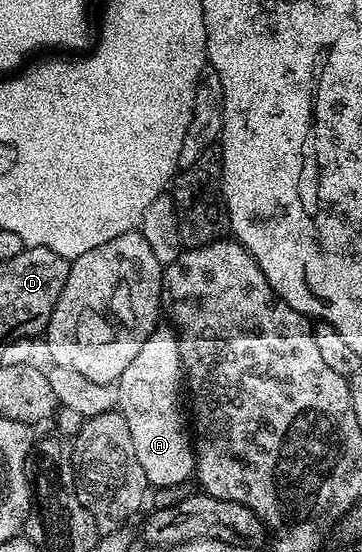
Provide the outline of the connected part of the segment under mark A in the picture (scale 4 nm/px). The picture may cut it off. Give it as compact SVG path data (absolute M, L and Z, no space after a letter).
M163 324L152 332L145 344L141 344L136 358L129 363L129 368L125 368L125 372L121 372L117 383L120 390L117 409L125 416L125 424L129 424L129 436L133 436L133 449L137 452L137 461L141 463L141 468L152 487L179 486L190 478L192 481L195 474L193 438L183 431L183 406L179 403L179 386L181 390L183 381L179 335L170 325Z

